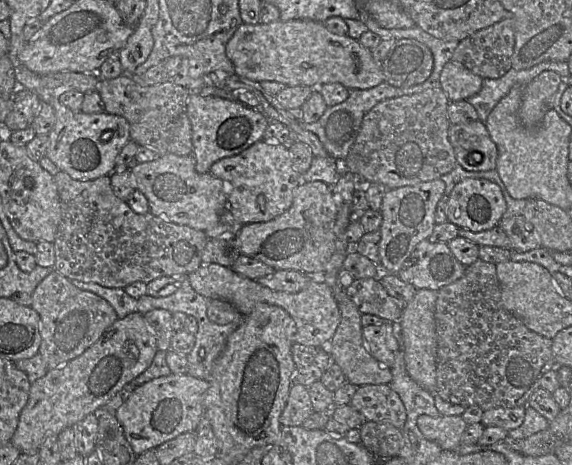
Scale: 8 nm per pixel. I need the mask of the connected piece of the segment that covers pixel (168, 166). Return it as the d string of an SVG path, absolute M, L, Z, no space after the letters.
M167 153L149 162L131 161L130 170L135 177L137 189L147 198L150 212L154 216L206 231L217 224L221 213L227 209L226 182L209 172L198 173L193 155Z

